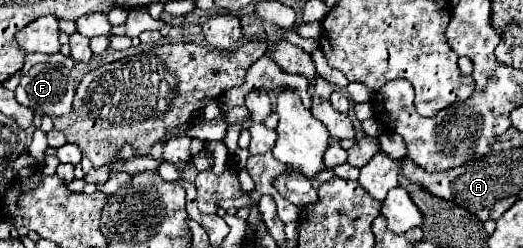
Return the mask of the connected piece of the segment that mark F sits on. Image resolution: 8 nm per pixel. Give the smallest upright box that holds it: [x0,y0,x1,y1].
[16,63,74,117]

